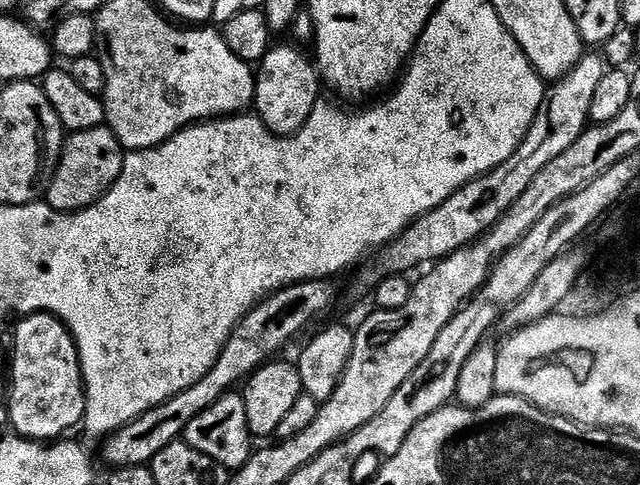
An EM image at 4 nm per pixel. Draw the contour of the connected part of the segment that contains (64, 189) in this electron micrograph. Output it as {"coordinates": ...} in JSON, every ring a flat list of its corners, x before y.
{"coordinates":[[109,127,89,129,71,133,62,146,62,157,50,180,50,187,44,194,45,204,51,205,58,213,77,213,103,195,116,183,122,170,124,150]]}

